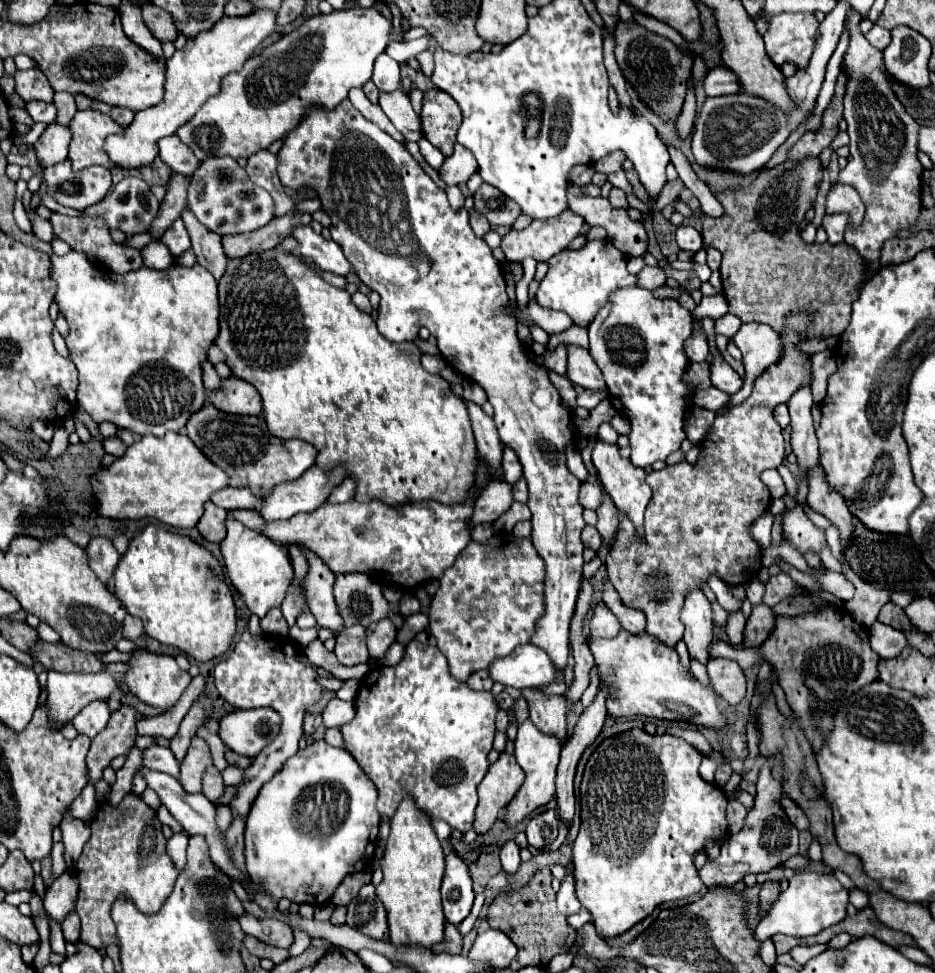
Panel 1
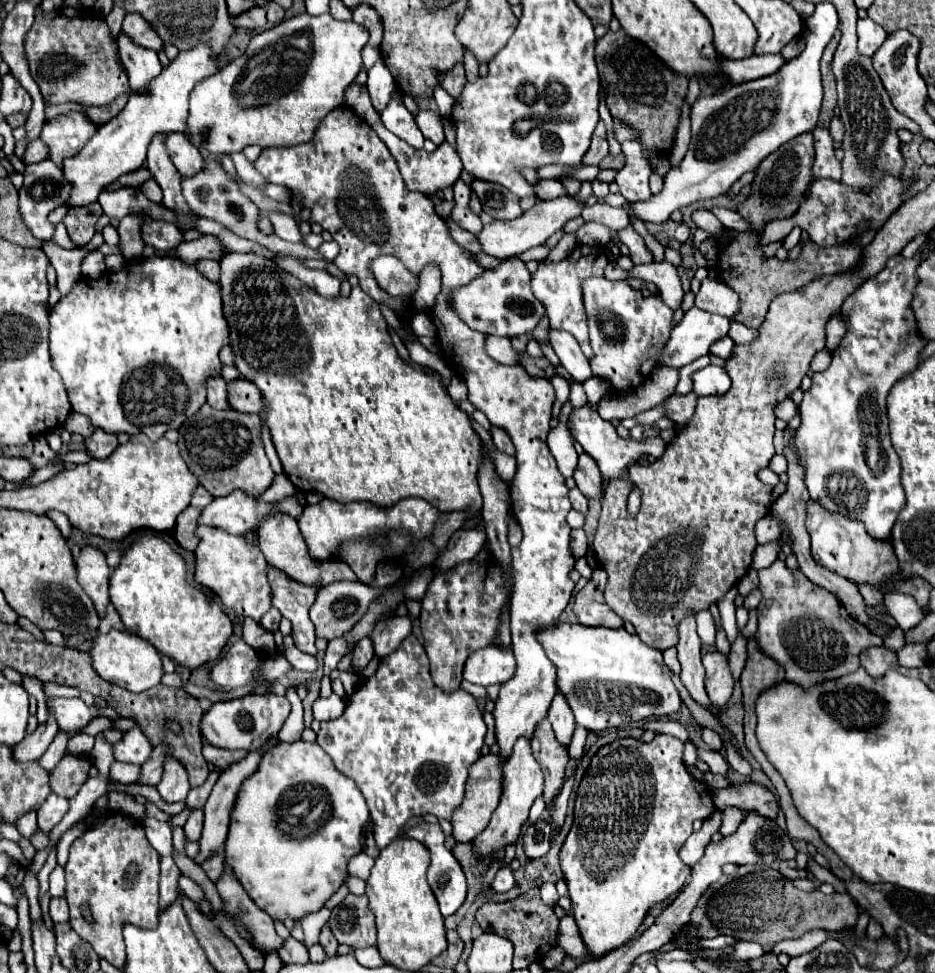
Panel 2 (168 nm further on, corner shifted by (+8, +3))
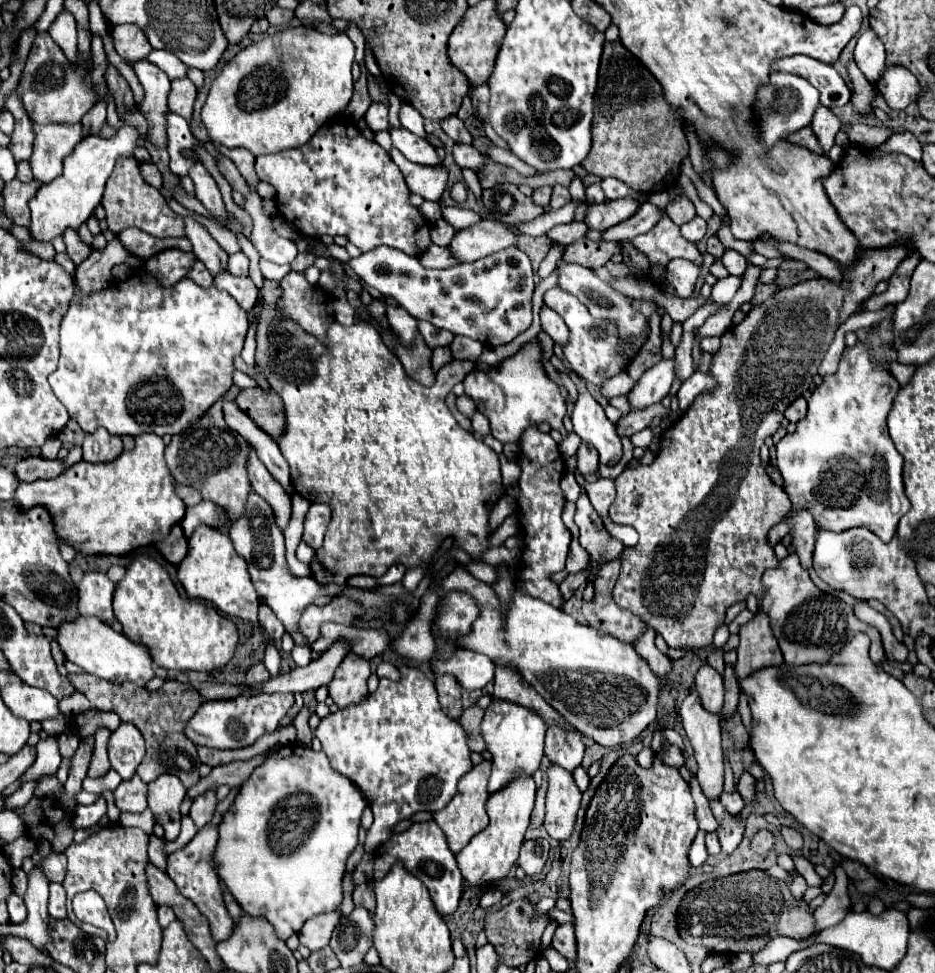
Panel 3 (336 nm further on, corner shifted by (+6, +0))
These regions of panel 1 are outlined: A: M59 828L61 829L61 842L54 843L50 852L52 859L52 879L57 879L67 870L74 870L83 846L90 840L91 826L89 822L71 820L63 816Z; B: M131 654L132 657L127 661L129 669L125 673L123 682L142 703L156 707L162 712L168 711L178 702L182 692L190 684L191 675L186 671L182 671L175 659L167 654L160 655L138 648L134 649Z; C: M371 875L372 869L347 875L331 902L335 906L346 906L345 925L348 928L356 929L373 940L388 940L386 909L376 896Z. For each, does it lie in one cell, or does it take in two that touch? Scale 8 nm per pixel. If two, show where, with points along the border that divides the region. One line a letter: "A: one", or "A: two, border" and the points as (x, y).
A: two, border (61, 842), (64, 847), (63, 856), (67, 869)
B: one
C: two, border (371, 882), (367, 882), (346, 906)

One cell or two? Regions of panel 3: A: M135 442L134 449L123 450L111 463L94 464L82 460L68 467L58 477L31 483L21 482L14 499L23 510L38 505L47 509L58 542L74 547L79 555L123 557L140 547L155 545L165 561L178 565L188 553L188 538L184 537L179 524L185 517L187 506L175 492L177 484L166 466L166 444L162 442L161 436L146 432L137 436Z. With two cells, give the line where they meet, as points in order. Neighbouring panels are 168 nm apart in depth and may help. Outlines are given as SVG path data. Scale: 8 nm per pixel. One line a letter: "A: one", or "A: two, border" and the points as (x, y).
A: two, border (178, 524), (175, 524), (160, 541), (153, 544)

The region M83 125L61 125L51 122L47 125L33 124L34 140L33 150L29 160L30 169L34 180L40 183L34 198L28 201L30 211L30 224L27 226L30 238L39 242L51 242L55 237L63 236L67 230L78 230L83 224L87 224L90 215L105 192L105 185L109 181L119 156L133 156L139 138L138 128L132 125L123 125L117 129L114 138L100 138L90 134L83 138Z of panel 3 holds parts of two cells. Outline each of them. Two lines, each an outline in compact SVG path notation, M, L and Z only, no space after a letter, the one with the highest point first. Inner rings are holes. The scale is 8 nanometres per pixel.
M33 124L33 150L29 160L34 180L51 183L63 173L63 162L83 140L83 125Z
M125 124L117 129L114 138L100 138L90 134L80 140L73 152L66 156L63 173L51 183L40 184L34 198L28 201L30 224L27 231L30 238L39 242L51 242L55 237L63 236L67 230L78 230L83 224L87 224L94 209L101 204L105 185L118 157L133 156L138 138L138 128Z

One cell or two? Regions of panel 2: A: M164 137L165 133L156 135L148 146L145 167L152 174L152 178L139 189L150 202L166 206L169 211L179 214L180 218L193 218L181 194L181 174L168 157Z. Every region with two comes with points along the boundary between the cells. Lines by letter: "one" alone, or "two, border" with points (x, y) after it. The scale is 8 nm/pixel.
A: two, border (152, 177), (159, 185), (163, 194), (161, 203)

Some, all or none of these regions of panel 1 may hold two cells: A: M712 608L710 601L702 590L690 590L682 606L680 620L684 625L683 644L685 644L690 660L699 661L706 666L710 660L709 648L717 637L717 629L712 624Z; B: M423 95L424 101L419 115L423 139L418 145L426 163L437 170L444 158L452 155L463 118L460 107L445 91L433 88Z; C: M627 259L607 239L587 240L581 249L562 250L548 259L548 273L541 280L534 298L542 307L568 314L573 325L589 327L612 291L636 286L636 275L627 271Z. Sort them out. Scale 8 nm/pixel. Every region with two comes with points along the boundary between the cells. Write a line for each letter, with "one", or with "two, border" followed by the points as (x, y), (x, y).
A: one
B: two, border (423, 138), (434, 146), (445, 156)
C: one

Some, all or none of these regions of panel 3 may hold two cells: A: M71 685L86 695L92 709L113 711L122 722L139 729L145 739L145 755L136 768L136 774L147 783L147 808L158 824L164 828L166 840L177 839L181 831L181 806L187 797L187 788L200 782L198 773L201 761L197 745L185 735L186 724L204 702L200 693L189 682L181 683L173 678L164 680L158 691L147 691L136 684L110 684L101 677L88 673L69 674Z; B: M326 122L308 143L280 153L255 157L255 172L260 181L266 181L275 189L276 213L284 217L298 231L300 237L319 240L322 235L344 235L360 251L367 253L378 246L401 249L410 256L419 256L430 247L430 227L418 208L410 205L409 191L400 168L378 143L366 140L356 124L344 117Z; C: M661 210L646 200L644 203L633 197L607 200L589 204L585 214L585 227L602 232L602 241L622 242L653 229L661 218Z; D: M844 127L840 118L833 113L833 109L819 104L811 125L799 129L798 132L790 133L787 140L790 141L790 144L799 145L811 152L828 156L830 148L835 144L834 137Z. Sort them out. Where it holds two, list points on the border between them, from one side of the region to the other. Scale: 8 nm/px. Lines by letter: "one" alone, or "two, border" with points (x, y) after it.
A: two, border (147, 784), (159, 774), (168, 773), (175, 775), (187, 787)
B: one
C: two, border (641, 203), (633, 215), (606, 228), (602, 232)
D: two, border (811, 125), (810, 128), (823, 153)

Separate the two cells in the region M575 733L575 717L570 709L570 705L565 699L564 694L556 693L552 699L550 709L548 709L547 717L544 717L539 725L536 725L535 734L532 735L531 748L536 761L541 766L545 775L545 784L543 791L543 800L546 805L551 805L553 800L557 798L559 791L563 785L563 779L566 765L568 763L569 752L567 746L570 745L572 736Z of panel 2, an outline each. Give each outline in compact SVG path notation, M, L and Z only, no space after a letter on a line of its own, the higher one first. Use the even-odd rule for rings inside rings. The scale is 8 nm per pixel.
M558 692L554 695L547 712L547 719L551 722L553 733L560 745L569 746L575 733L575 717L564 694Z
M547 717L536 725L535 734L531 739L531 748L545 775L543 800L546 805L551 805L563 785L569 752L567 747L560 745L560 742L557 741Z

